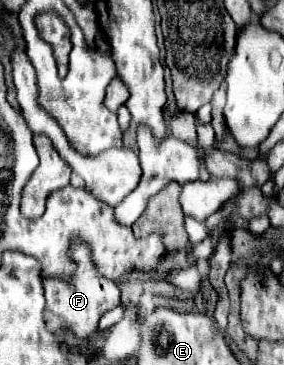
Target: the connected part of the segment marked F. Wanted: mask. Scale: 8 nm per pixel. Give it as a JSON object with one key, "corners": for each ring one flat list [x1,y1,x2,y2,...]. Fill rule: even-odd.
{"corners":[[83,244,73,246,73,258,77,260,77,270,69,280,57,280,57,278,45,278,45,300,49,300,49,312,63,318,67,328,77,338,87,338,97,330,99,316,115,306,119,306,119,286,113,280,105,280,99,276,93,268,93,262,89,258,89,250],[89,274,93,274,92,278],[95,284,95,286,93,286]]}

